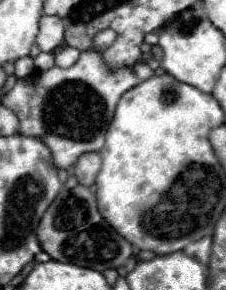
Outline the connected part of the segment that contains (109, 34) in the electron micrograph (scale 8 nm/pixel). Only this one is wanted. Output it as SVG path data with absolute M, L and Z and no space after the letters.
M103 29L103 31L99 31L93 37L93 47L99 49L99 51L103 51L103 49L107 49L115 41L115 37L117 37L117 33L113 29Z

